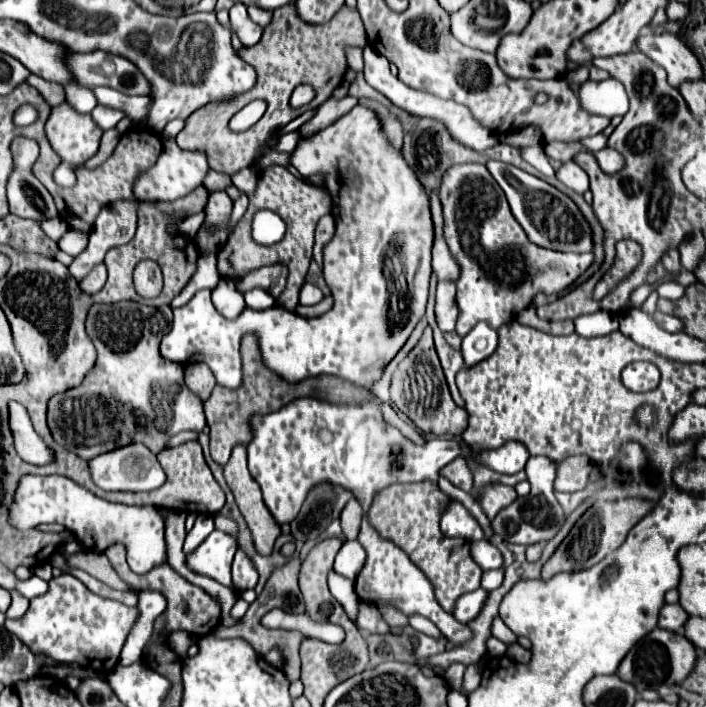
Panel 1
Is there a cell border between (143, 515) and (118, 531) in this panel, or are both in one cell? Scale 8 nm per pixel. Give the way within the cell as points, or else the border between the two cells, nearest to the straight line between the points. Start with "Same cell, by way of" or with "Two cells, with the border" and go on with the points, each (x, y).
Same cell, by way of (129, 520)

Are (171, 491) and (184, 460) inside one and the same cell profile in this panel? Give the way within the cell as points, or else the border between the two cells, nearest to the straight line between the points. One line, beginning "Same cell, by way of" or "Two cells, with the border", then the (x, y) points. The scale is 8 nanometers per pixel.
Same cell, by way of (180, 474)

